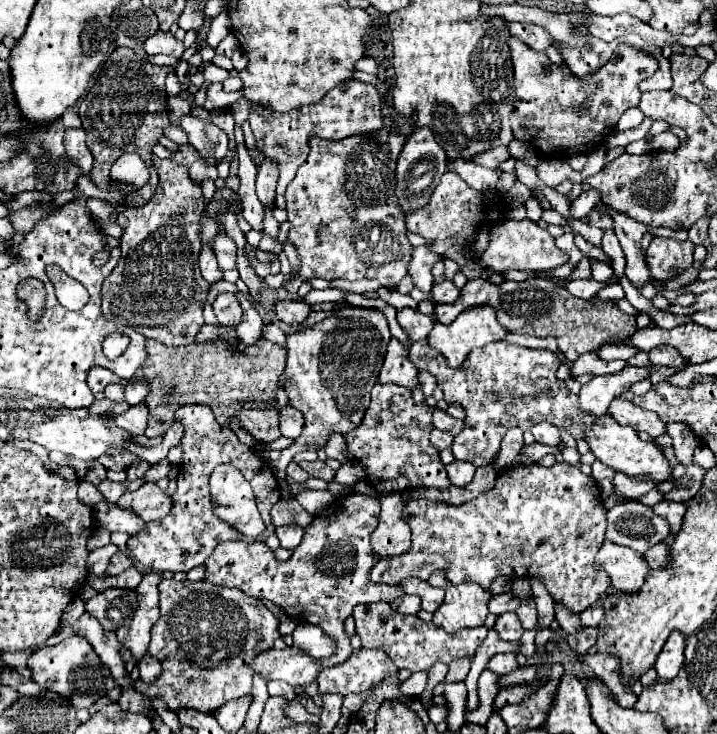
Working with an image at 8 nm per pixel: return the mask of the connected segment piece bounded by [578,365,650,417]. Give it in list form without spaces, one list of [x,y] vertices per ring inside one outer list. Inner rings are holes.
[[[624,367],[618,373],[610,375],[598,375],[592,377],[588,383],[582,385],[578,395],[578,409],[582,413],[594,413],[596,417],[606,415],[612,399],[628,391],[628,387],[636,381],[642,381],[650,377],[646,367]]]

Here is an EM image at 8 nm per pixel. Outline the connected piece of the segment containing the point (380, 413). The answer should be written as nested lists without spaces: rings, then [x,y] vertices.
[[[376,383],[372,389],[372,401],[362,417],[358,429],[344,435],[348,451],[354,461],[368,473],[368,483],[376,489],[376,497],[400,493],[414,487],[450,487],[450,479],[440,461],[438,449],[430,443],[434,407],[426,403],[414,403],[412,393],[398,385]]]

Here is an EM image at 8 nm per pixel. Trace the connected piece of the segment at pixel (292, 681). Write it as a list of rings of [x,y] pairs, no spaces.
[[[286,647],[280,651],[278,649],[264,651],[254,659],[250,667],[266,681],[282,679],[294,689],[310,685],[320,673],[320,667],[316,665],[316,661],[306,653],[300,653],[296,647]]]

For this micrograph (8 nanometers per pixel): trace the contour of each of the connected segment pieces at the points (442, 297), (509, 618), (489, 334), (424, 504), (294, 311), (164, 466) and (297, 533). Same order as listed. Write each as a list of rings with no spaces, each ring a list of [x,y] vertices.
[[[448,279],[442,281],[442,283],[436,283],[430,293],[432,293],[436,303],[452,303],[452,301],[460,299],[460,295],[462,295],[462,291]]]
[[[506,613],[496,619],[494,631],[500,635],[502,641],[516,641],[524,629],[522,629],[522,623],[516,613]]]
[[[484,305],[484,307],[460,313],[450,325],[436,323],[428,335],[428,343],[446,359],[446,363],[450,367],[460,367],[466,361],[466,355],[470,355],[470,351],[484,347],[492,341],[502,341],[506,335],[508,335],[508,331],[496,319],[496,310],[490,305]]]
[[[518,463],[502,469],[496,477],[494,487],[468,503],[450,505],[426,499],[412,499],[406,501],[402,515],[412,529],[412,547],[404,555],[380,559],[370,573],[370,579],[374,583],[398,585],[406,577],[418,577],[422,581],[428,581],[434,571],[442,569],[446,573],[446,579],[454,585],[476,583],[482,589],[490,591],[492,583],[498,577],[538,577],[552,593],[554,601],[562,603],[572,613],[580,613],[588,607],[600,605],[606,589],[610,587],[608,577],[602,571],[594,569],[594,555],[602,547],[606,531],[602,497],[598,493],[596,481],[584,475],[574,465],[556,463],[548,469],[538,463]]]
[[[276,299],[274,303],[274,313],[276,313],[276,319],[288,323],[288,325],[298,325],[302,323],[308,313],[310,313],[310,305],[302,303],[302,301],[288,301],[288,299]]]
[[[164,459],[164,461],[156,463],[156,465],[152,465],[152,467],[150,467],[150,471],[146,471],[144,481],[148,481],[148,483],[158,483],[160,479],[168,477],[168,473],[170,473],[170,461],[168,461],[168,459]]]
[[[276,527],[276,535],[278,535],[278,539],[280,539],[280,545],[284,547],[284,549],[294,549],[294,547],[298,547],[298,543],[302,541],[302,533],[304,533],[304,529],[300,529],[300,527]]]

